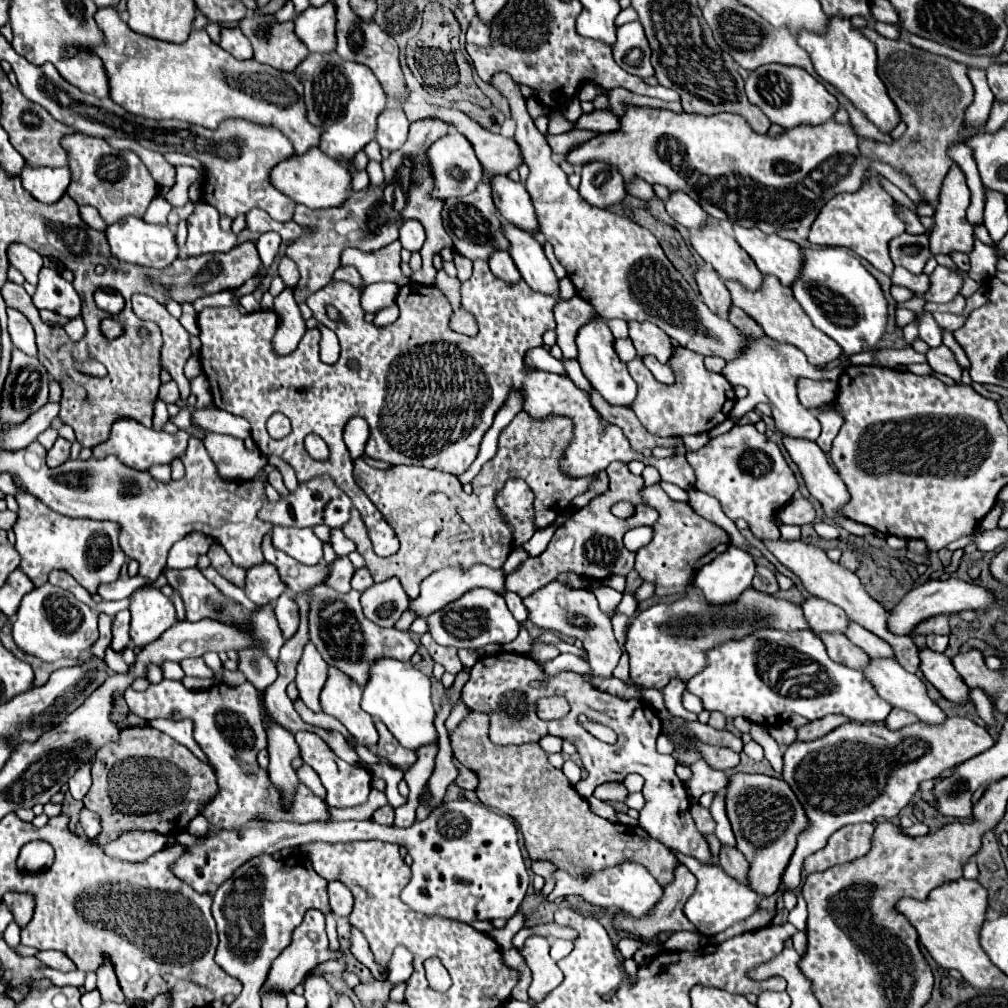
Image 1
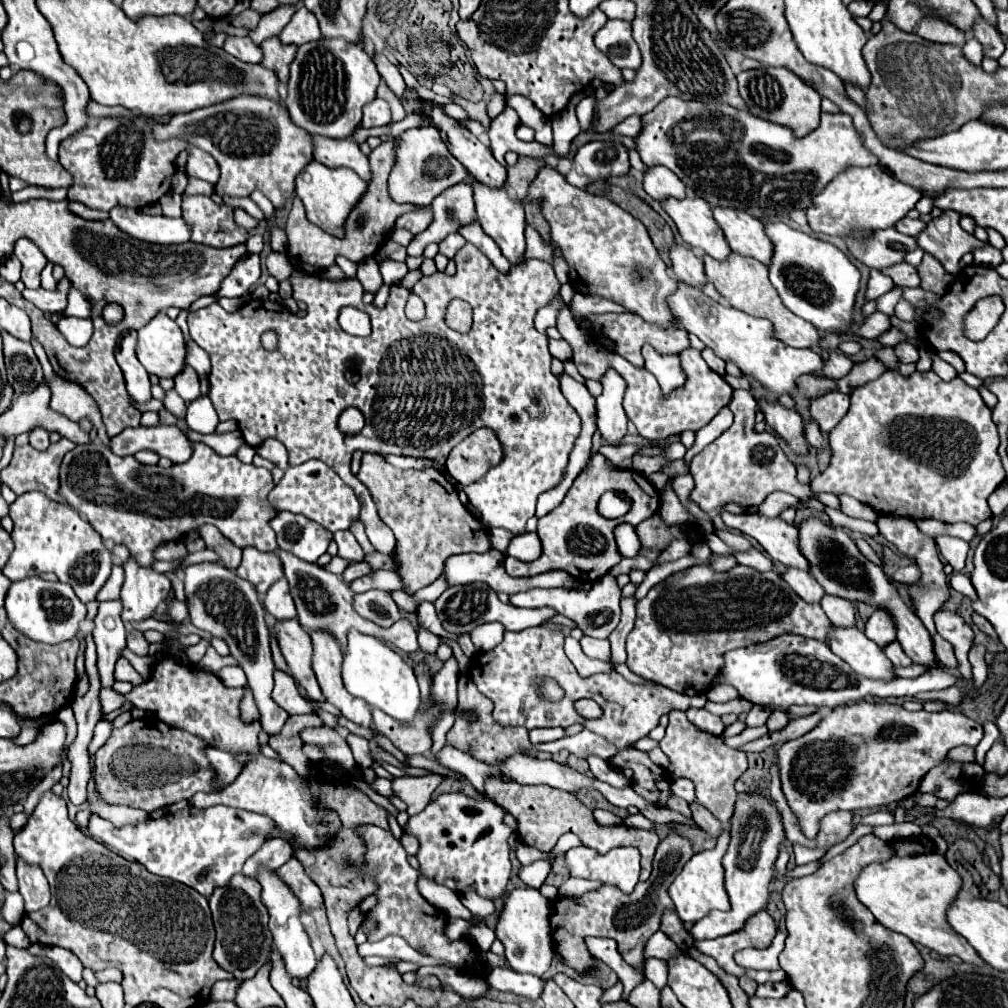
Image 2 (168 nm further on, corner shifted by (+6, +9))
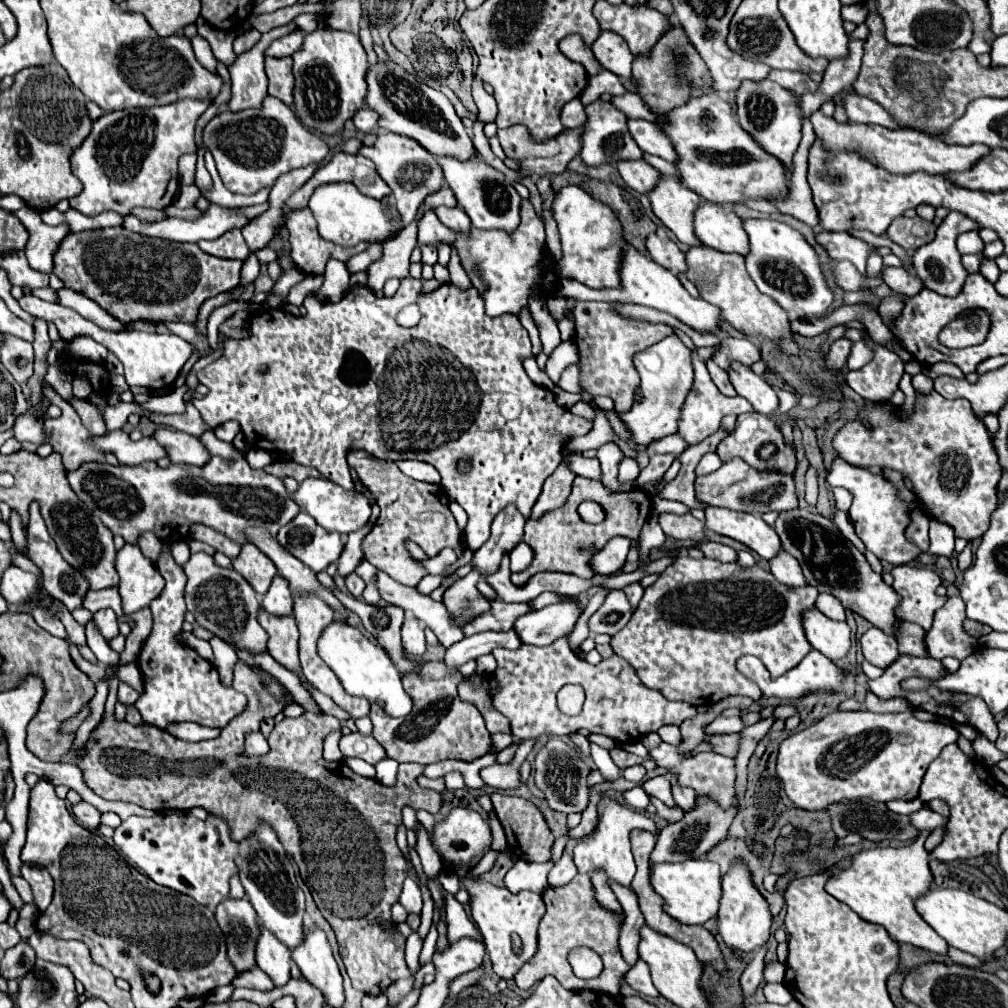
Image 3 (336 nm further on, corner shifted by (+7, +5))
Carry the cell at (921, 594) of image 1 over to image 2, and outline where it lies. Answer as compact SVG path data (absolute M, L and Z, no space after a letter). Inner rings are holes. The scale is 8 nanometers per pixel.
M875 609L875 613L865 623L865 635L879 647L885 647L887 643L895 641L897 629L893 629L893 617L889 617L885 609Z

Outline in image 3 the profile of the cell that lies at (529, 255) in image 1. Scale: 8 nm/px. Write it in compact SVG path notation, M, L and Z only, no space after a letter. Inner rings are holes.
M436 157L438 165L442 167L444 181L454 191L454 197L458 205L466 211L466 215L472 221L472 227L476 229L502 229L502 231L514 231L520 223L518 211L520 211L520 195L516 193L512 181L504 177L500 171L484 163L482 157L472 157L472 161L460 161L454 157Z

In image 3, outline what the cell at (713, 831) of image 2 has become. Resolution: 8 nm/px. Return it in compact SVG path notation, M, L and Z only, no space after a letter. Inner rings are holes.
M674 783L674 785L672 785L672 797L674 797L676 805L678 805L678 807L682 807L684 811L694 809L694 803L696 803L696 793L694 793L692 789L688 789L688 787L680 785L680 783Z

